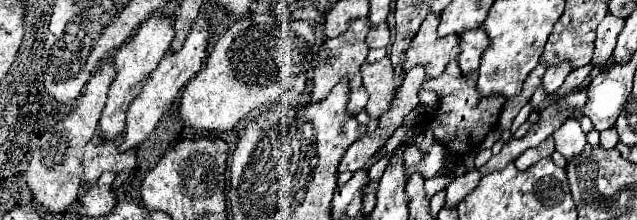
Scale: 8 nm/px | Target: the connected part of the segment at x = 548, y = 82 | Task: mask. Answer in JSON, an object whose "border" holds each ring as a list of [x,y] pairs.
{"border":[[[561,63],[561,65],[555,65],[555,67],[549,67],[541,79],[541,87],[545,89],[545,95],[553,95],[565,81],[565,77],[569,75],[571,67],[567,67],[567,63]]]}

